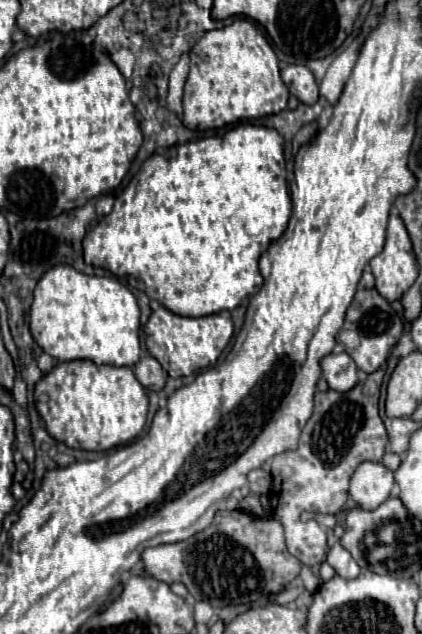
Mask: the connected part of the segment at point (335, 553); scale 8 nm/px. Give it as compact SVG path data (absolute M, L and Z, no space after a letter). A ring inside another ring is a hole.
M337 542L329 548L327 552L327 562L335 568L335 572L341 576L341 578L355 578L359 574L359 566L357 562L351 558L351 554ZM353 566L353 570L351 570Z

